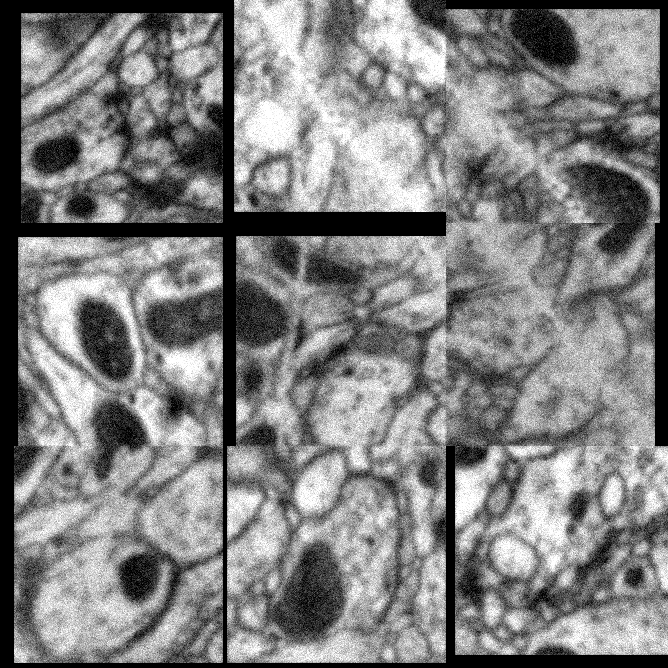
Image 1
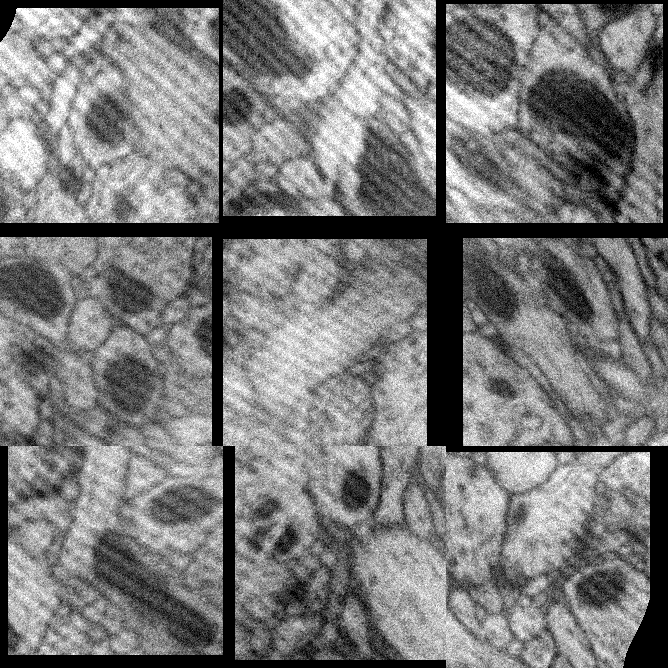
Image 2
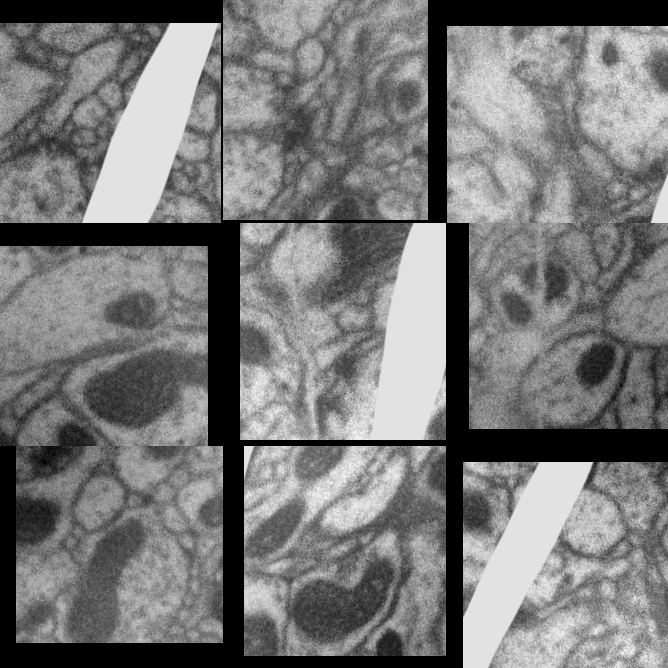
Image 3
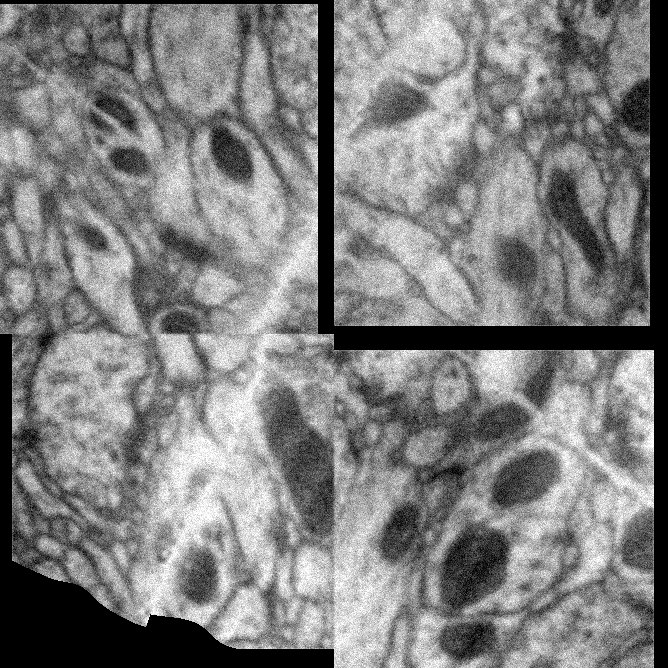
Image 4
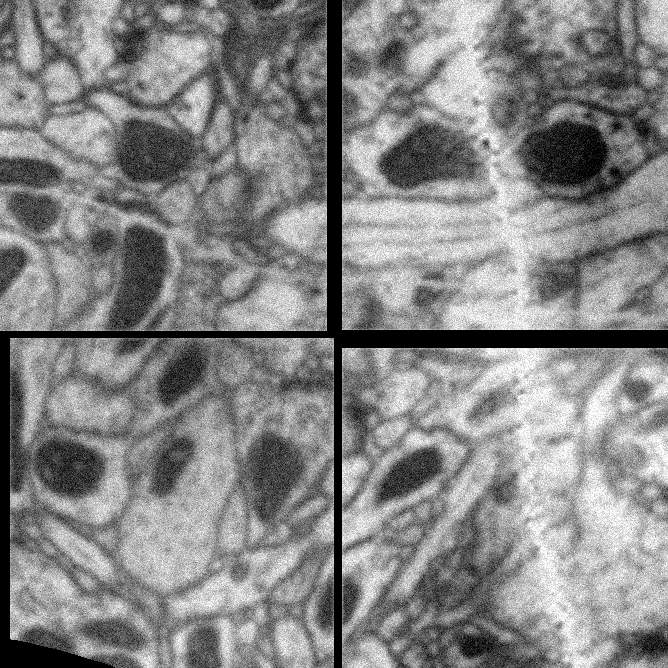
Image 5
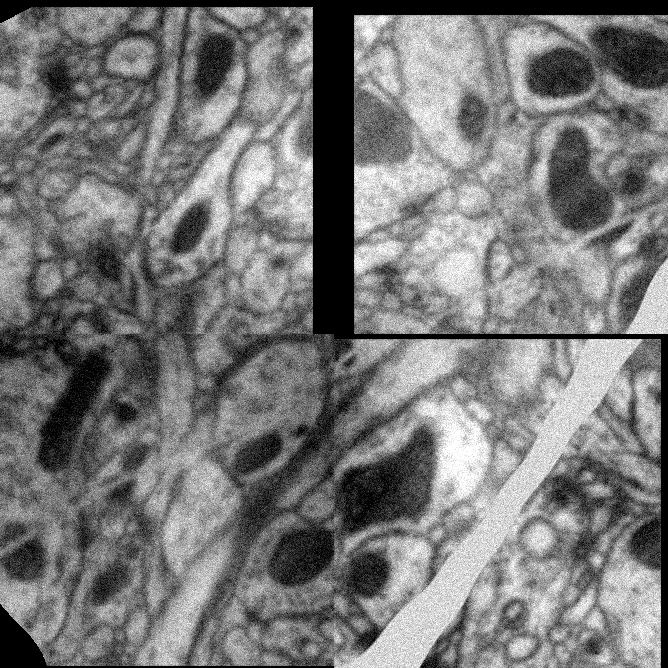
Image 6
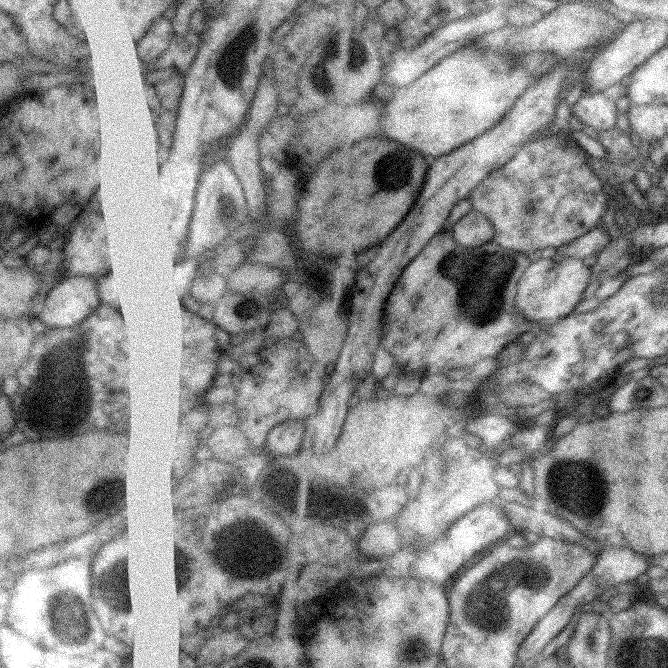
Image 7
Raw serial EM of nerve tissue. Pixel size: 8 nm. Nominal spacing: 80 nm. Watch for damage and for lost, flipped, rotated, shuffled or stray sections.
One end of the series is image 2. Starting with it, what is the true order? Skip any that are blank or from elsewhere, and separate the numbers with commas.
2, 3, 4, 7, 1, 6, 5

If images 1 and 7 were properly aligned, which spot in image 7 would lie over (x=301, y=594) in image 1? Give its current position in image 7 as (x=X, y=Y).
(x=45, y=392)

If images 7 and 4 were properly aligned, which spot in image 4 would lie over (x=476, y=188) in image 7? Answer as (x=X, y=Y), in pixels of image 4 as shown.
(x=284, y=99)

